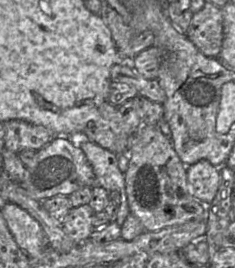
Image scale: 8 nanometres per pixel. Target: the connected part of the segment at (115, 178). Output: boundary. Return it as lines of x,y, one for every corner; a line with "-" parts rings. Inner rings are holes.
85,134
71,136
75,140
86,158
91,164
95,174
95,184
102,186
108,192
117,190
120,192
121,201
116,217
116,223
123,225
125,219
130,213
126,188
125,175
119,168
119,155
92,142

